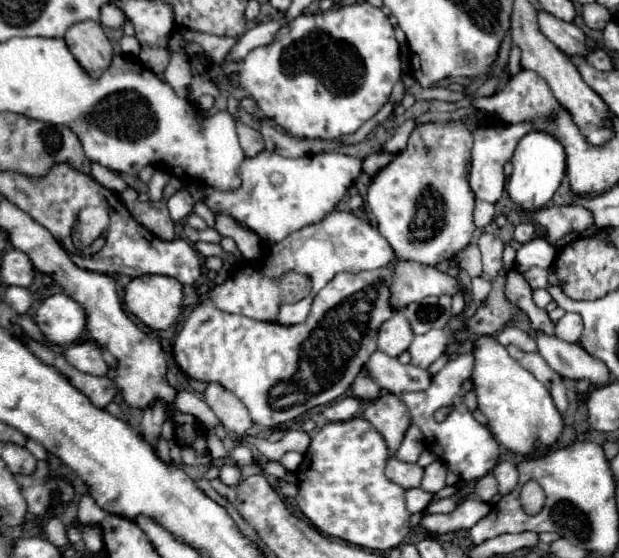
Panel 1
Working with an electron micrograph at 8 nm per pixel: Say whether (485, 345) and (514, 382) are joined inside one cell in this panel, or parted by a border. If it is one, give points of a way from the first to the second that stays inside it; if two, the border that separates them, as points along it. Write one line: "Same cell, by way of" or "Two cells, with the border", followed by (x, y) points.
Same cell, by way of (505, 361)

